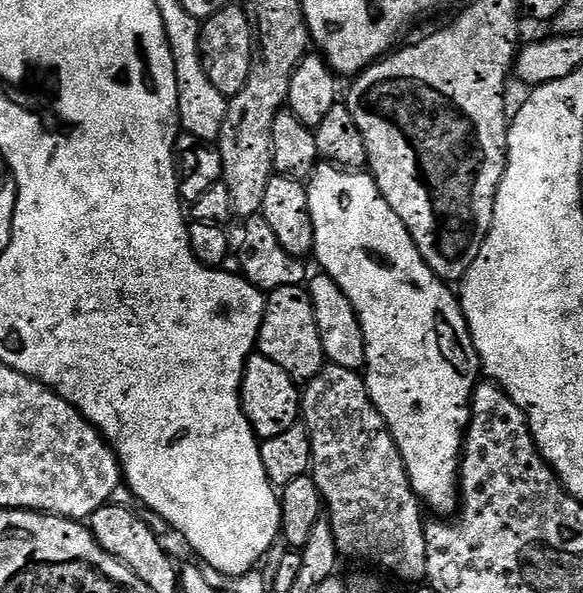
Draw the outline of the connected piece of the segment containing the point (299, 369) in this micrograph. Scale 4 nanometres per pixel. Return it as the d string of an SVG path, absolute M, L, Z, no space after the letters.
M286 285L267 292L260 335L256 338L259 354L270 357L274 365L282 365L298 385L307 385L326 366L322 337L314 317L314 305L307 286Z

